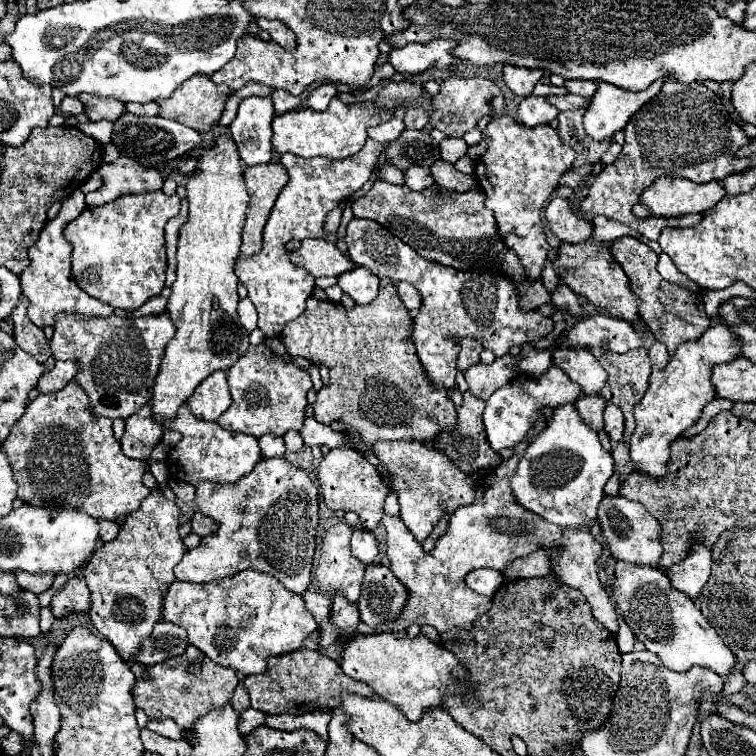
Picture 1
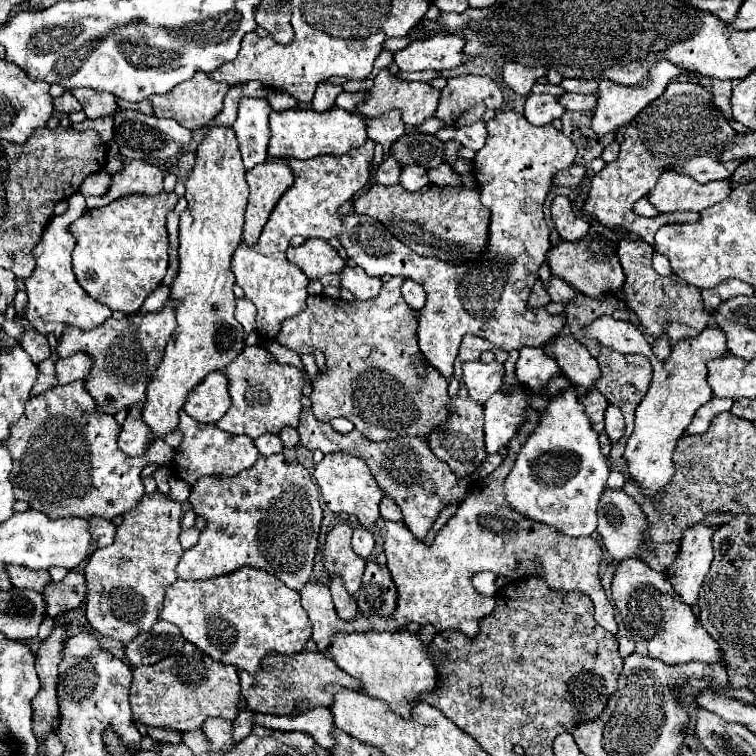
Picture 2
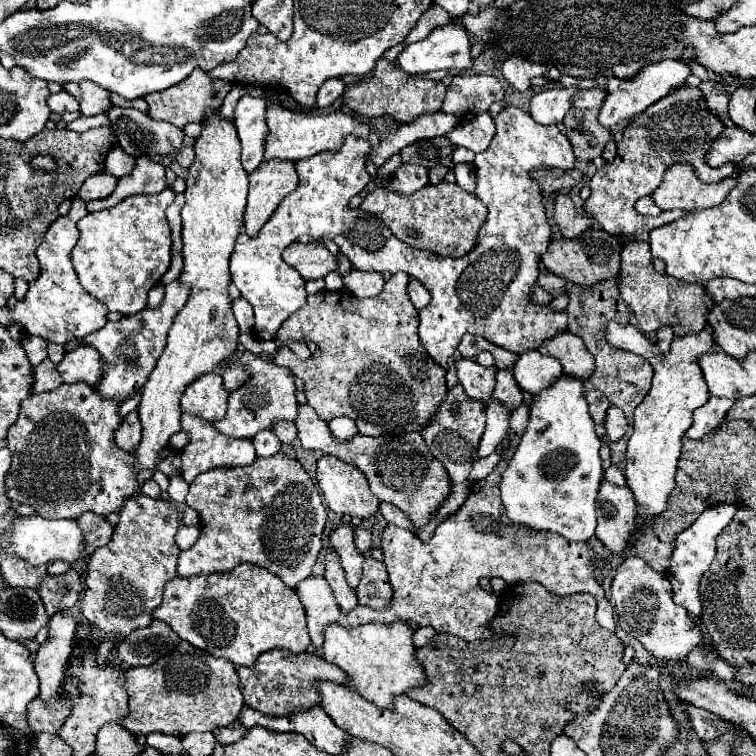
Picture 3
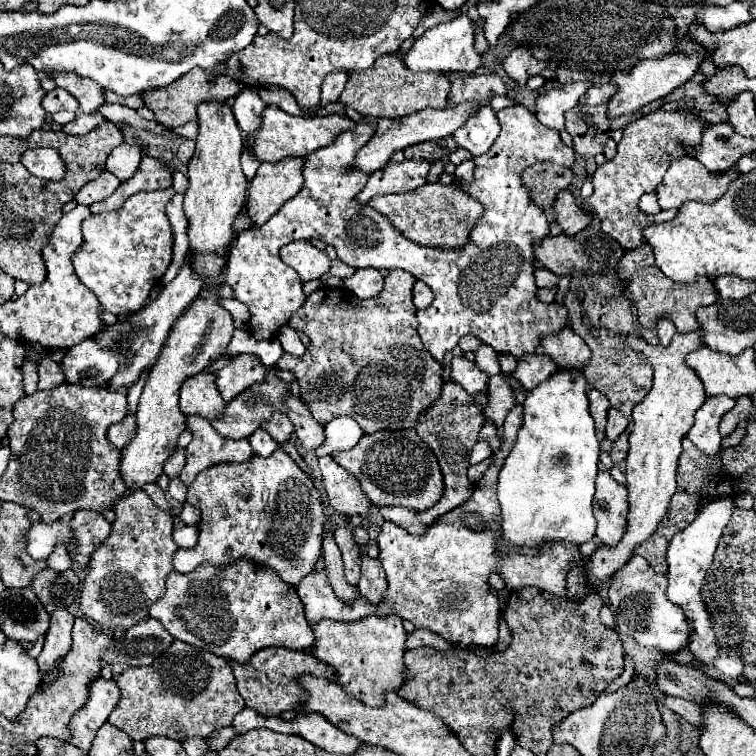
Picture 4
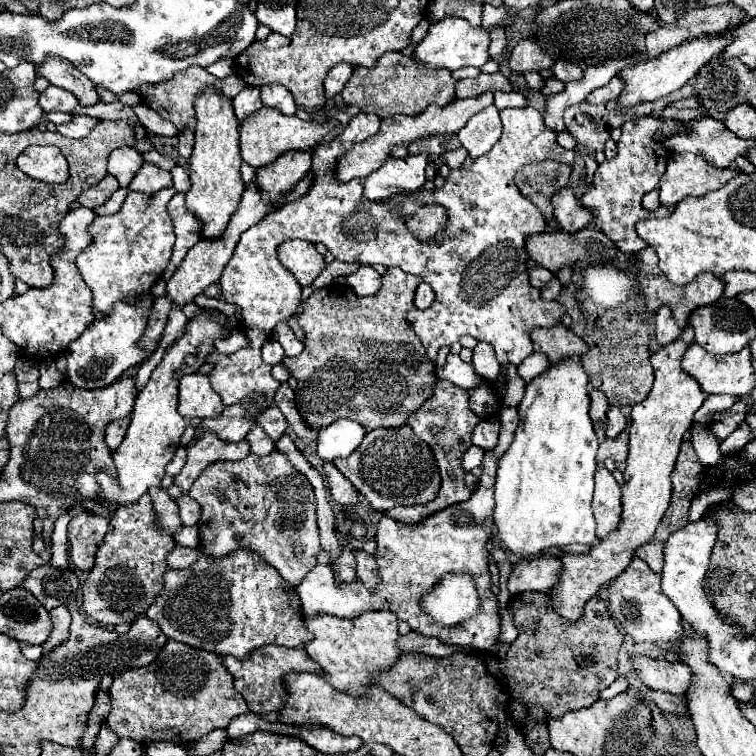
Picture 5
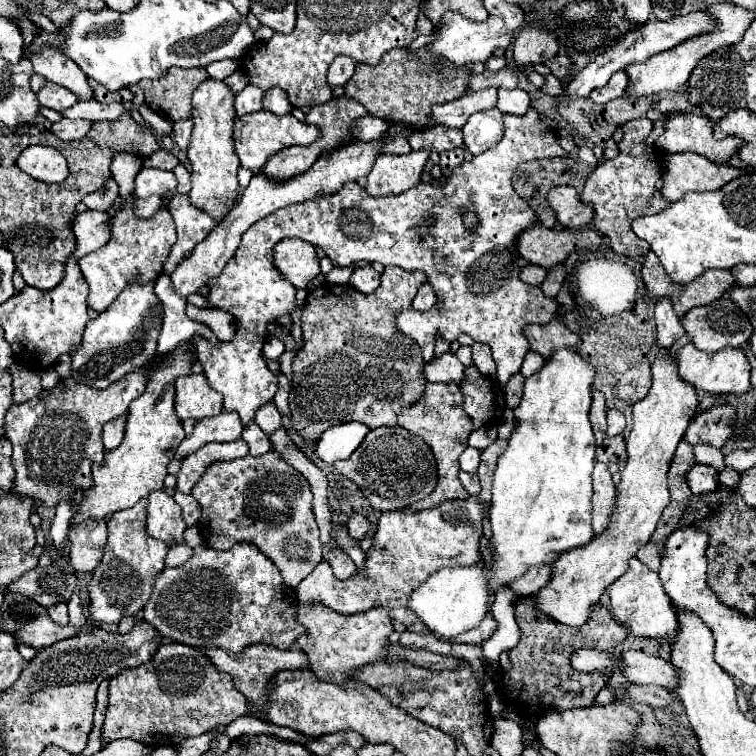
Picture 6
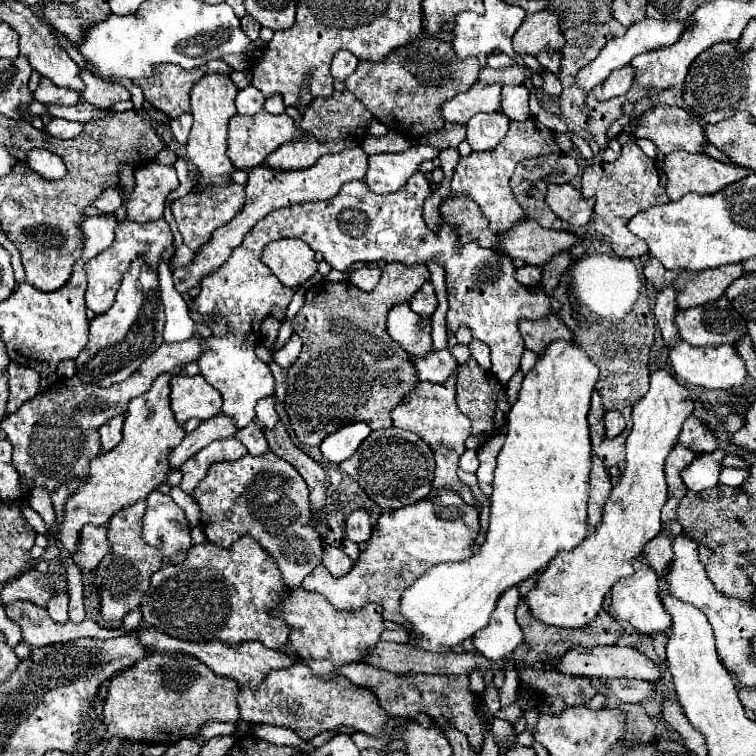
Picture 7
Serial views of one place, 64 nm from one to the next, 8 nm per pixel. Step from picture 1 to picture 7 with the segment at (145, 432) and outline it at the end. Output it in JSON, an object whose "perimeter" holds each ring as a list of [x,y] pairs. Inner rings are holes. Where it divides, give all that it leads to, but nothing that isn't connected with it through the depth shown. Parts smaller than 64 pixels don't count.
{"perimeter":[[[116,416],[112,418],[110,422],[106,422],[104,426],[100,426],[100,442],[102,442],[102,450],[108,452],[112,450],[114,446],[120,444],[122,440],[122,422],[124,422],[124,416]]]}

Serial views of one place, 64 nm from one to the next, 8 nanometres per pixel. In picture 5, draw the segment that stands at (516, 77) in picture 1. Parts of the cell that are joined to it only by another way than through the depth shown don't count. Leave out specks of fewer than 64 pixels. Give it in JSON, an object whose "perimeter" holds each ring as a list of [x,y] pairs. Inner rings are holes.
{"perimeter":[[[526,38],[520,40],[510,56],[510,68],[518,74],[524,74],[528,70],[542,70],[542,68],[550,68],[554,62],[554,58],[550,54],[546,54],[546,50],[534,40],[534,38]]]}

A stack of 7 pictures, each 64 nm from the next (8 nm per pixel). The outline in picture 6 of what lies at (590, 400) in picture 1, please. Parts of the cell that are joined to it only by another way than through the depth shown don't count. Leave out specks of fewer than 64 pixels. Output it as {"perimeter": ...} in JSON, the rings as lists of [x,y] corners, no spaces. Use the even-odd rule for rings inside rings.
{"perimeter":[[[592,390],[590,422],[592,422],[596,444],[600,446],[602,440],[604,440],[604,436],[606,436],[606,404],[604,404],[604,394],[598,392],[598,390]]]}

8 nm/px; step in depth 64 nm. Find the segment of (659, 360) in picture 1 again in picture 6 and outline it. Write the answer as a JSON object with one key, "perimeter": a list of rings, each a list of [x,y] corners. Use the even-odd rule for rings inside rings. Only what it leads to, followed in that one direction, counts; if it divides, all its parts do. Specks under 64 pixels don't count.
{"perimeter":[[[662,298],[656,300],[656,310],[654,310],[654,318],[656,318],[656,328],[658,328],[658,344],[664,348],[670,348],[678,338],[684,336],[680,318],[676,316],[670,298]]]}

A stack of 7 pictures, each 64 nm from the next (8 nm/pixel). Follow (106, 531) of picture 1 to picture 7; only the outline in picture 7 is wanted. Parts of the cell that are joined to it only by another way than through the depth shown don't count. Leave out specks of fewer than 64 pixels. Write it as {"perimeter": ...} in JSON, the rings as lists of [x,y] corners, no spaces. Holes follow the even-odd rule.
{"perimeter":[[[84,526],[80,536],[80,552],[74,556],[76,564],[84,572],[92,572],[100,560],[108,554],[110,546],[106,540],[106,528],[104,526]]]}

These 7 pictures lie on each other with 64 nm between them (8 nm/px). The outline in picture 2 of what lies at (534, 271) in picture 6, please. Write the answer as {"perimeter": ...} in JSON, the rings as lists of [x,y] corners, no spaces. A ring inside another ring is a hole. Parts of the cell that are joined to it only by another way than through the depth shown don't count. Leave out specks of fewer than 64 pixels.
{"perimeter":[[[550,278],[544,284],[544,288],[546,288],[546,292],[550,294],[550,298],[554,302],[564,302],[566,304],[566,302],[570,302],[576,296],[576,292],[564,280],[560,280],[560,278]]]}

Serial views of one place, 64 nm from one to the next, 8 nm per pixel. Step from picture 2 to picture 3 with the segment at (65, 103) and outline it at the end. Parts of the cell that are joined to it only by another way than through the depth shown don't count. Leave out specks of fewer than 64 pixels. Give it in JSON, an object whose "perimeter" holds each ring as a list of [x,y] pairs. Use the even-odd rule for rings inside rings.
{"perimeter":[[[60,90],[58,94],[50,94],[50,96],[48,96],[48,106],[50,106],[50,110],[52,110],[54,114],[62,114],[62,112],[66,112],[66,110],[70,110],[70,112],[78,110],[76,98],[72,98],[66,90]]]}

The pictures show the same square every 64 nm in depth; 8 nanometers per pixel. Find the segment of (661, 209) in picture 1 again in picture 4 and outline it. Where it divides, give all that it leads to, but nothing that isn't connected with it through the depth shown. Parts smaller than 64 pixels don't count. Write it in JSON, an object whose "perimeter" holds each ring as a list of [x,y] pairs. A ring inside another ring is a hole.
{"perimeter":[[[682,156],[682,158],[676,158],[670,162],[670,168],[666,170],[664,174],[664,180],[662,184],[656,188],[656,194],[658,194],[658,202],[660,202],[660,208],[662,210],[668,210],[668,208],[680,208],[684,202],[688,200],[696,200],[696,202],[712,202],[716,198],[720,198],[728,184],[732,180],[738,178],[738,170],[736,168],[730,168],[726,172],[722,172],[720,176],[716,176],[714,172],[710,172],[708,168],[704,168],[704,164],[700,164],[694,156]]]}

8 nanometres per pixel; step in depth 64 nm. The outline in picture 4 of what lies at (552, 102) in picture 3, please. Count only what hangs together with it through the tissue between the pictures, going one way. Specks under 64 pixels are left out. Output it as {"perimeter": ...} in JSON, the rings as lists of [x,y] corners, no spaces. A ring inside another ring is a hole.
{"perimeter":[[[592,74],[592,80],[564,84],[560,90],[556,88],[546,94],[540,94],[540,98],[536,102],[538,120],[548,128],[562,130],[564,128],[564,112],[574,108],[578,104],[580,96],[584,96],[590,86],[602,84],[602,82],[604,82],[602,74]]]}

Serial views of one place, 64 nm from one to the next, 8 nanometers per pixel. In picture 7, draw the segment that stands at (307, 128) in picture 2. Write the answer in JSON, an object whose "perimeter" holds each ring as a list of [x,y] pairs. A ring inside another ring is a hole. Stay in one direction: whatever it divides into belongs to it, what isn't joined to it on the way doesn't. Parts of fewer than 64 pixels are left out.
{"perimeter":[[[260,110],[254,116],[240,116],[240,114],[236,114],[236,116],[230,118],[230,124],[228,124],[228,150],[226,150],[226,154],[232,160],[234,168],[252,170],[252,168],[260,166],[264,162],[264,158],[268,154],[272,154],[278,146],[282,146],[284,142],[302,138],[302,136],[304,134],[296,128],[294,120],[290,116],[286,116],[286,114],[272,116],[266,110]]]}

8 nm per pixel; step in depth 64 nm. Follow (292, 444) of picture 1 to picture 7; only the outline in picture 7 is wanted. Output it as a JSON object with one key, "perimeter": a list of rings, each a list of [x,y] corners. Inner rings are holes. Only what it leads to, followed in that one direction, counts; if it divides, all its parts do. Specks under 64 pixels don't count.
{"perimeter":[[[274,396],[262,398],[256,404],[256,420],[258,420],[258,426],[262,426],[262,428],[274,428],[276,426],[278,414],[274,410]]]}

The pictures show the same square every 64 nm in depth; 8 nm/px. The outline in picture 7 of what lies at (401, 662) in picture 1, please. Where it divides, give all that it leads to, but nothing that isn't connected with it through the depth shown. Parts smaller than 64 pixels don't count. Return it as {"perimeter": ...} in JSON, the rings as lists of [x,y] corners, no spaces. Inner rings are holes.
{"perimeter":[[[304,588],[290,590],[278,608],[278,616],[290,626],[288,644],[318,678],[338,672],[338,668],[344,664],[360,662],[360,658],[368,654],[368,650],[380,640],[380,634],[384,632],[382,610],[374,602],[356,610],[336,610],[322,594],[312,594]]]}

